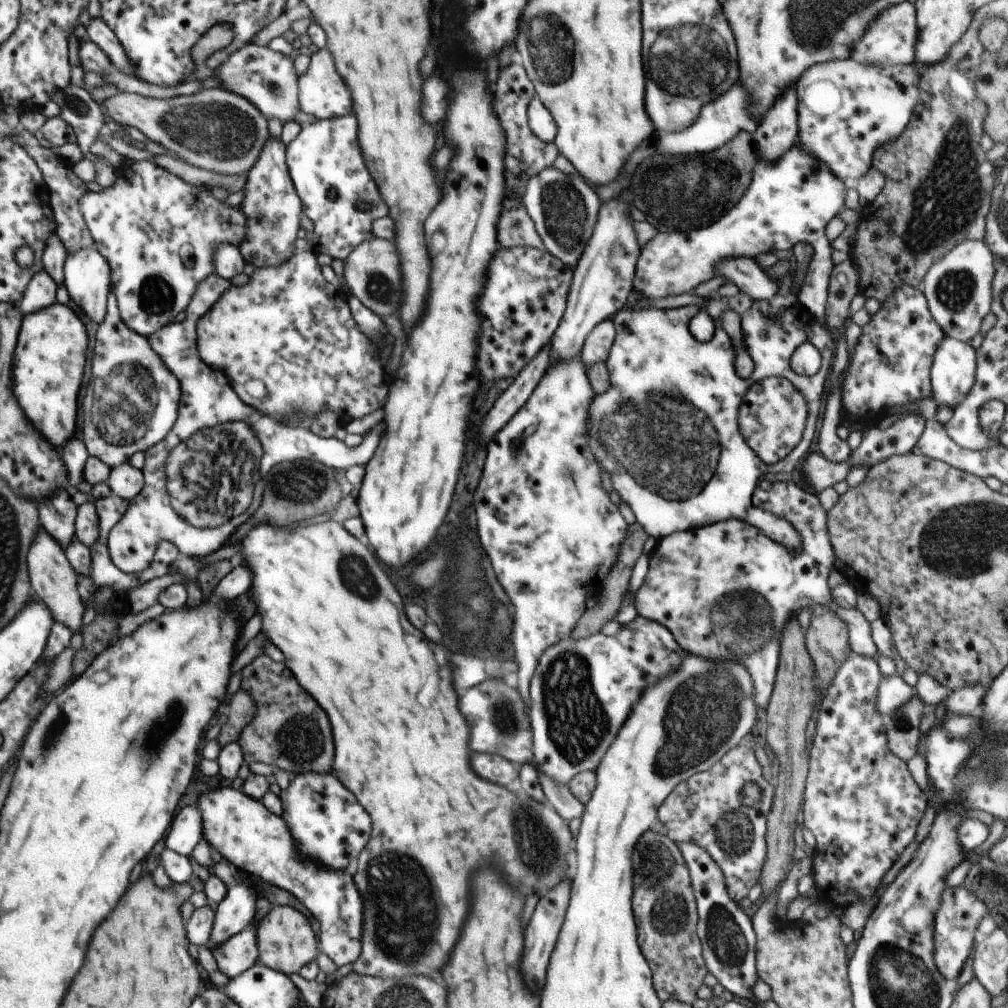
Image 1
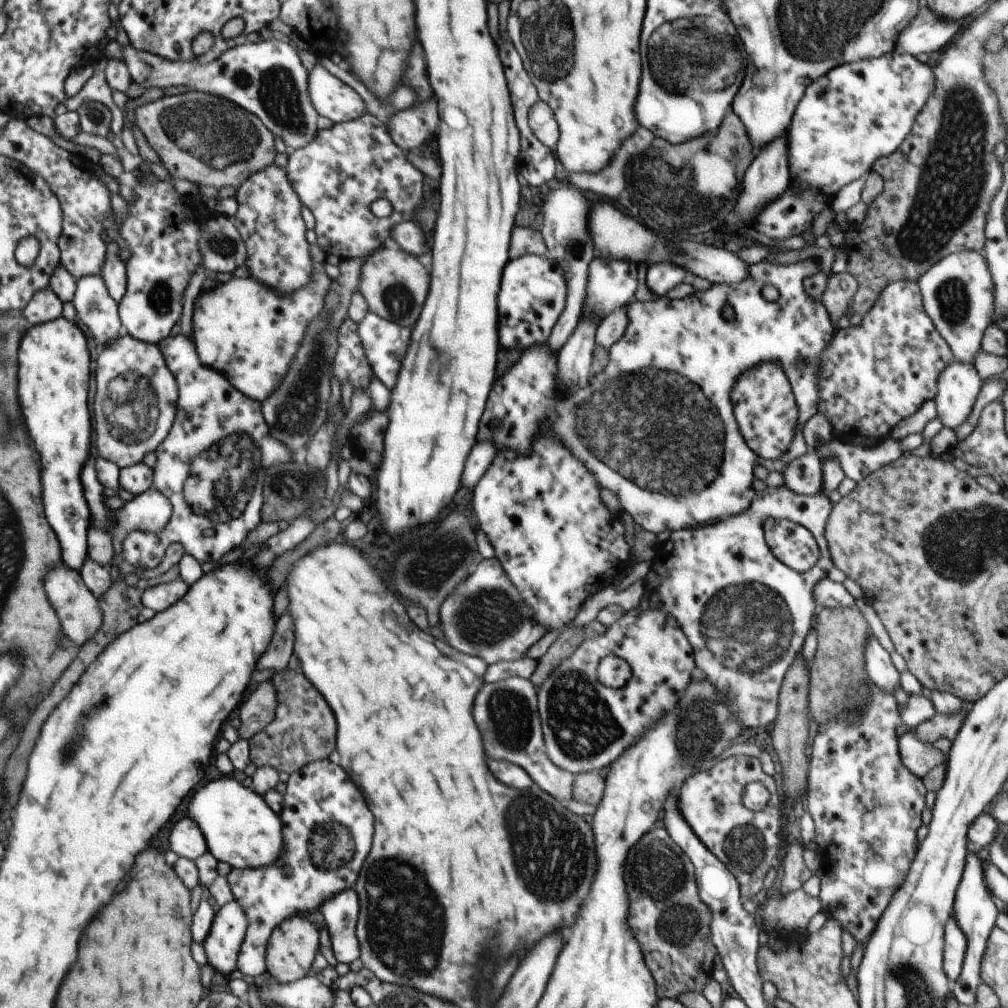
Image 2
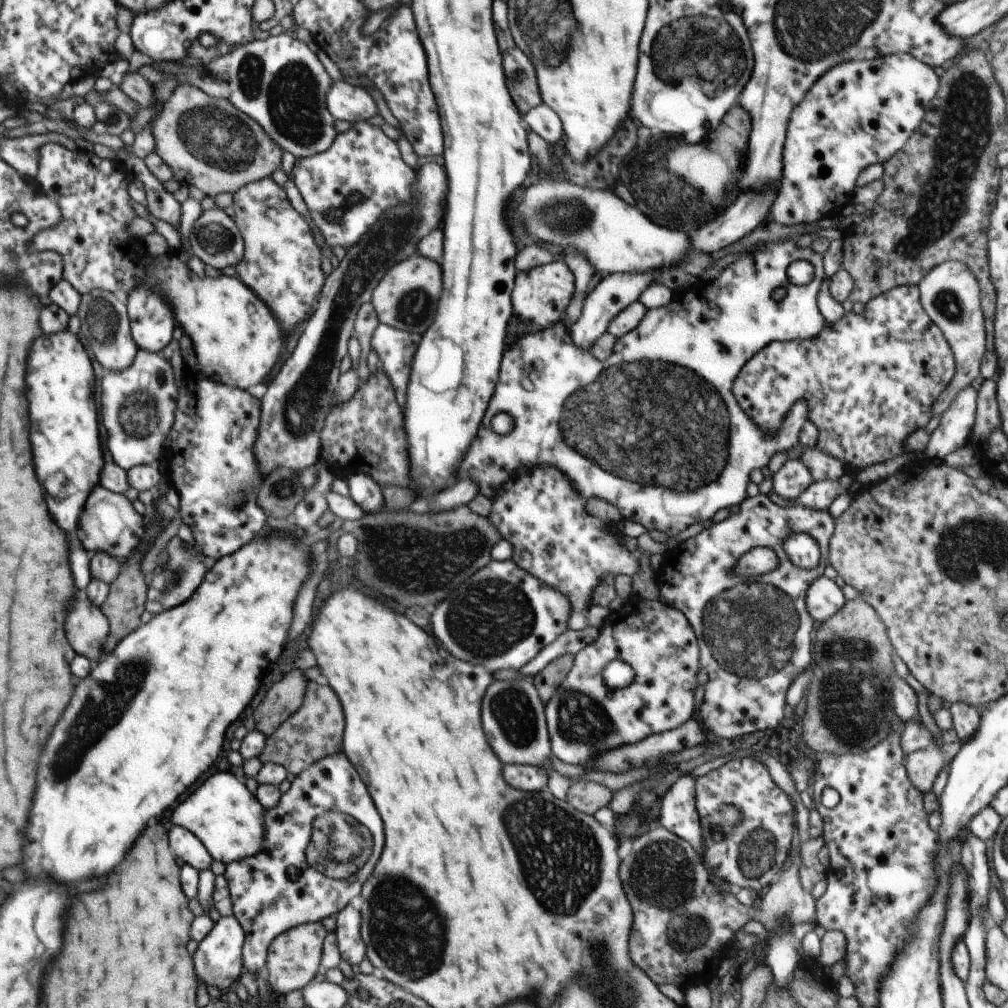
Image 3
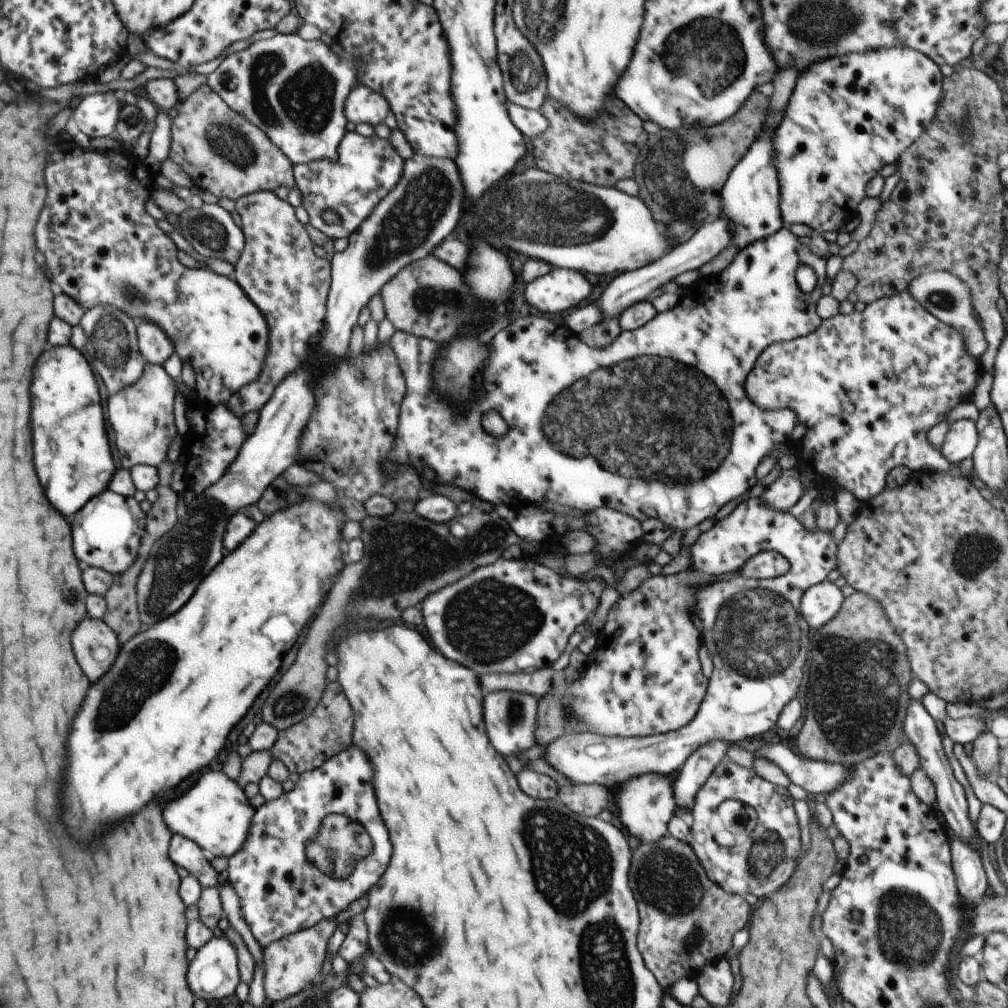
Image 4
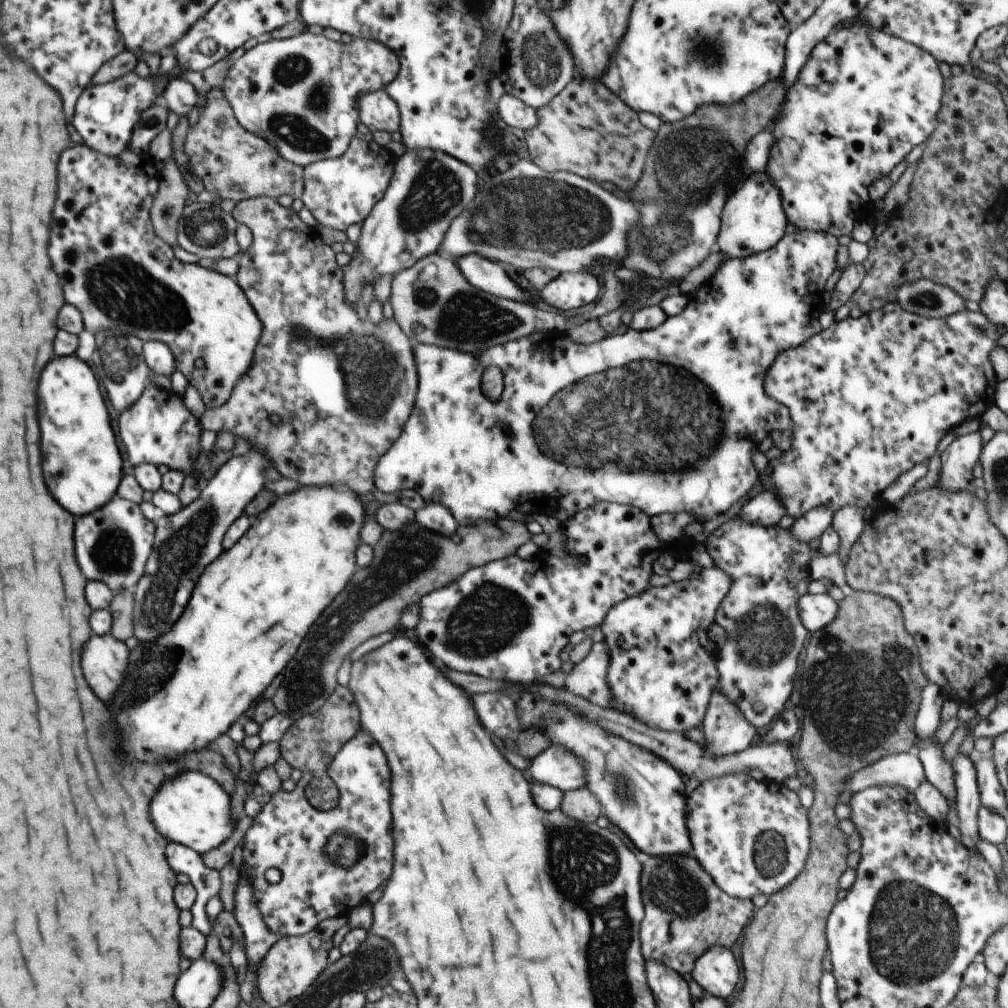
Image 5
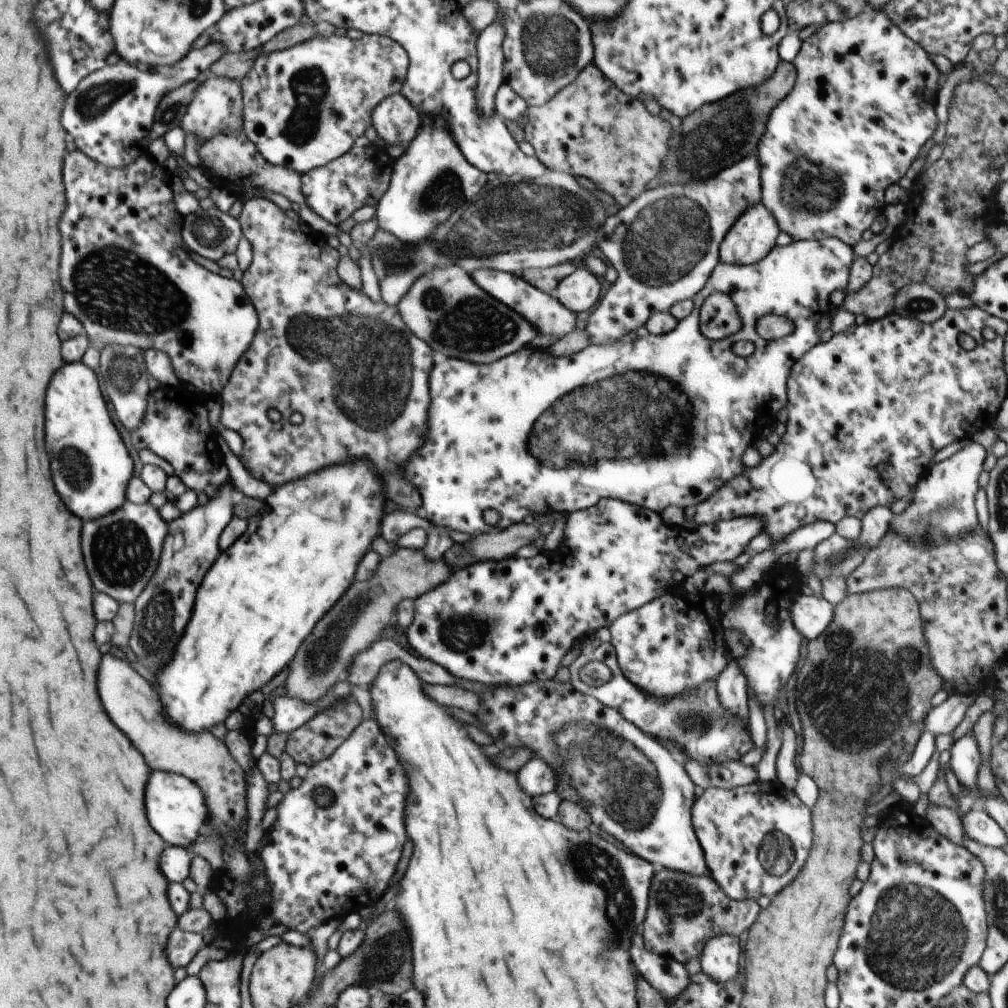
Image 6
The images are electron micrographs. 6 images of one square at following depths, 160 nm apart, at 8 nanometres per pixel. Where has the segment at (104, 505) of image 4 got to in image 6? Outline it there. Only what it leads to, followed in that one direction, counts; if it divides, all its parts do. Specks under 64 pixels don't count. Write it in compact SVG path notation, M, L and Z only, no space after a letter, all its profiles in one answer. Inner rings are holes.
M126 501L118 511L84 524L84 556L88 556L88 572L96 580L96 590L111 596L119 604L134 604L147 584L156 576L169 524L152 503Z

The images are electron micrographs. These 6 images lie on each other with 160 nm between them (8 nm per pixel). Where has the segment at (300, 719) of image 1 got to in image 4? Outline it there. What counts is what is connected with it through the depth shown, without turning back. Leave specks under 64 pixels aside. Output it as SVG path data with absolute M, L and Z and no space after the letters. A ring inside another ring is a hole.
M338 680L328 682L314 712L294 726L279 731L278 738L269 751L274 759L281 760L288 767L290 773L313 771L352 745L352 728L354 728L354 714L344 696L344 691L340 688Z

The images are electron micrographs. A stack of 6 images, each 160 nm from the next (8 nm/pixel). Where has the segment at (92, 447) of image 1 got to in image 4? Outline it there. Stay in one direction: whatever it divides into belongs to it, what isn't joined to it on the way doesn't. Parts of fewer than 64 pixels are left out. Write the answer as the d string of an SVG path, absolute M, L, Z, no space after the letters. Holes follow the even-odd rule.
M146 363L138 383L127 387L108 399L108 422L114 428L116 448L124 469L139 465L157 467L166 458L168 446L176 436L174 424L174 380L164 372L164 367Z

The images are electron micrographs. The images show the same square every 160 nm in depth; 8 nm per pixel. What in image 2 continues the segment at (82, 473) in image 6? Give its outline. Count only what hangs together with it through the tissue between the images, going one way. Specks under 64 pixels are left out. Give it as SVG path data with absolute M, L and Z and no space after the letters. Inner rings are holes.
M60 317L34 325L24 336L24 352L20 352L20 404L24 404L24 422L44 468L42 500L46 518L62 545L63 564L77 573L89 558L88 532L93 519L81 483L81 473L90 458L92 434L88 380L88 342L72 321Z

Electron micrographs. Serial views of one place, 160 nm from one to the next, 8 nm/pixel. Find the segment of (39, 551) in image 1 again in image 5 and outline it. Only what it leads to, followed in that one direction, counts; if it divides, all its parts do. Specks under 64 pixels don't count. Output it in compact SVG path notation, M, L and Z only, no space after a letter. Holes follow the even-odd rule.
M110 633L92 636L88 652L84 652L84 668L88 668L88 680L92 680L92 688L100 692L100 700L114 700L114 694L127 675L128 663L129 649L125 643L116 640Z

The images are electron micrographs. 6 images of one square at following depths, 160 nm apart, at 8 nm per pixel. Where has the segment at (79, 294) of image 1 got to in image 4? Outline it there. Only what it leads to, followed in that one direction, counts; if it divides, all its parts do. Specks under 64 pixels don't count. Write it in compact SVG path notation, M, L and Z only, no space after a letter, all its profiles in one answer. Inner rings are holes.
M96 305L85 311L80 326L88 335L84 356L92 360L92 368L100 373L110 395L116 395L139 382L147 362L139 351L138 326L125 312L110 305Z

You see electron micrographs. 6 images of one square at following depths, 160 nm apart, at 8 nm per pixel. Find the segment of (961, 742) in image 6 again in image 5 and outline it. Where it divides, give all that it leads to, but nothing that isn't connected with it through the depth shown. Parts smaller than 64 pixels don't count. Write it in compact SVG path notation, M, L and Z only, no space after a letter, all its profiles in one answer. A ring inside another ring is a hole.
M959 752L951 762L956 787L955 800L959 816L958 827L962 834L962 844L977 851L976 841L980 840L977 814L981 807L975 756Z

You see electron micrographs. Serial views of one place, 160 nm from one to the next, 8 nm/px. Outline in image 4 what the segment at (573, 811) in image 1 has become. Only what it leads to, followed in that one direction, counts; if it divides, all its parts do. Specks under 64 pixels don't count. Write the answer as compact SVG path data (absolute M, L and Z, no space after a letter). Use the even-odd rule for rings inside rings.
M494 691L484 698L484 722L488 730L488 738L492 746L508 756L522 752L535 745L534 731L537 719L537 698L526 693L515 693L514 691Z

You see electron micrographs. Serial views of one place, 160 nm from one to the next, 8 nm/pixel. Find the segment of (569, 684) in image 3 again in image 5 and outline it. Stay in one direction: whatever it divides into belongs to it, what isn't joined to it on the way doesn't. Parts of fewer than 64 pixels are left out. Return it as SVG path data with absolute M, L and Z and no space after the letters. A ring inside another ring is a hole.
M718 567L707 568L700 570L700 578L695 580L694 577L688 577L683 581L674 581L672 584L666 587L652 587L642 594L635 597L627 598L618 604L615 604L610 608L606 618L600 624L601 631L603 632L603 640L608 645L610 653L610 664L607 672L607 683L612 693L611 708L618 709L630 713L634 718L644 721L644 724L651 726L652 728L659 728L663 731L672 731L685 733L688 729L694 727L700 727L707 711L707 706L712 696L715 686L719 682L719 672L717 669L717 662L719 660L718 654L721 653L720 649L717 649L714 641L710 639L708 635L708 628L711 624L715 623L715 614L722 602L722 599L728 594L733 578L727 575Z

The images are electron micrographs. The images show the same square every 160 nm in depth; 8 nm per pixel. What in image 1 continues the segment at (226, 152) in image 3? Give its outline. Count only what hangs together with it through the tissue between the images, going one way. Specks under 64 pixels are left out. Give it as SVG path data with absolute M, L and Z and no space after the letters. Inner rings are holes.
M220 87L191 95L156 99L118 91L100 103L115 122L134 126L192 166L221 175L244 175L256 164L269 139L267 118L245 98Z

